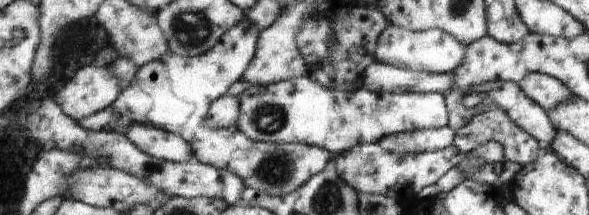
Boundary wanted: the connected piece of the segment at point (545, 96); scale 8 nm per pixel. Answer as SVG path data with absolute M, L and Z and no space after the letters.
M539 72L528 73L518 81L518 84L522 92L545 111L549 111L557 103L573 96L561 80Z

